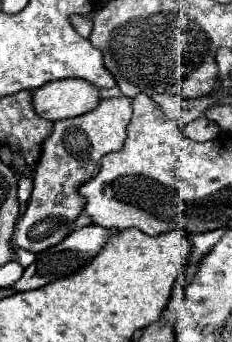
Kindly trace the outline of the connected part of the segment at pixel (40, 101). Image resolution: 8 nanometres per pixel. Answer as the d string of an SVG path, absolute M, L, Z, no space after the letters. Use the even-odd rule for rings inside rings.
M67 78L55 80L35 90L33 106L43 118L57 122L63 118L75 118L99 106L99 88L87 80Z

